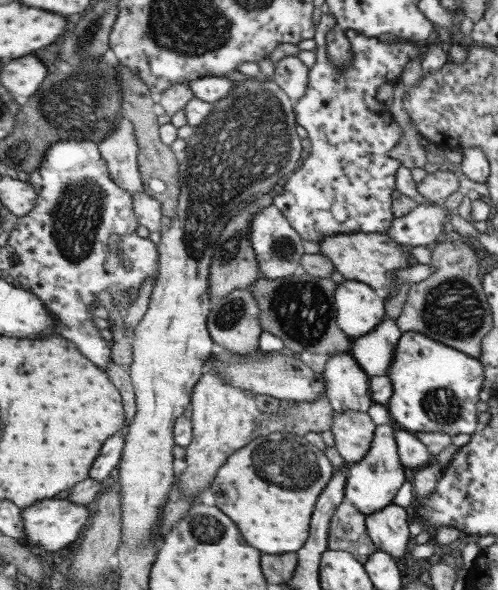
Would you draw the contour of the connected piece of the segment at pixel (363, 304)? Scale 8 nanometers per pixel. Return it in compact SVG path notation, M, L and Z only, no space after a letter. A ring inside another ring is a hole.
M347 279L336 288L338 325L352 339L368 335L387 317L385 297L366 282Z

